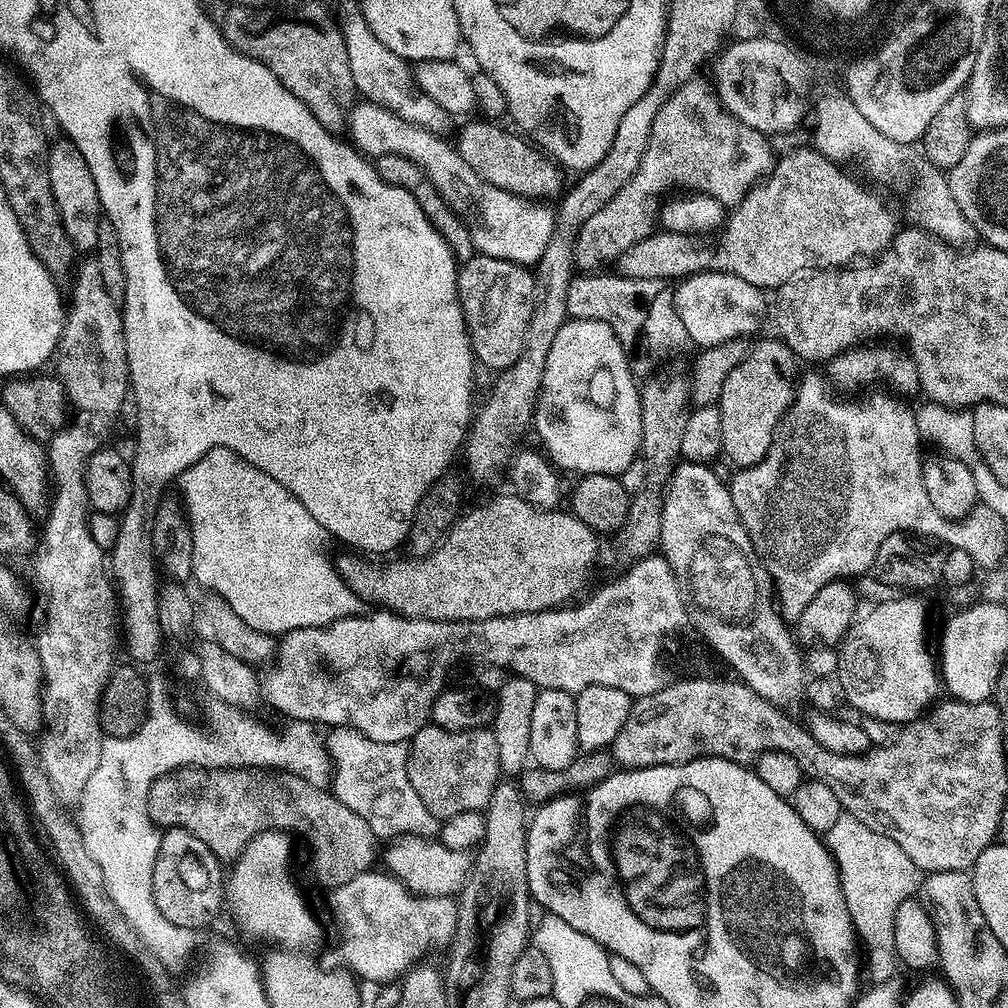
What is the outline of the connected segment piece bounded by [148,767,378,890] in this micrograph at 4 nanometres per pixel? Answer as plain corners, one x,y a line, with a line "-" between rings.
182,767
159,776
148,792
148,814
154,826
162,830
180,828
206,843
217,859
233,863
243,852
242,826
300,826
300,834
308,844
310,872
324,890
350,882
351,878
373,867
378,838
354,810
338,799
335,793
314,786
300,775
281,769
267,768
202,768

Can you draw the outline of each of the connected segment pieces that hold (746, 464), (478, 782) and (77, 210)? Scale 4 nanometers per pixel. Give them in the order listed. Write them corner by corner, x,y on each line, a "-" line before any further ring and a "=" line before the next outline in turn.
775,339
755,341
746,362
740,363
722,386
718,407
722,414
723,455
729,456
737,469
749,468
766,458
776,427
792,405
798,358
783,339
=
431,722
425,724
408,744
408,777
410,786
422,798
422,806
441,822
466,810
484,812
502,780
498,745
491,727
455,732
442,730
=
61,138
57,144
55,141
49,147
48,173
50,174
50,190
54,194
54,202
66,238
70,240
77,253
95,253
98,242
98,224
102,219
98,186
94,186
94,174
86,162
86,158
82,158
82,154
73,141

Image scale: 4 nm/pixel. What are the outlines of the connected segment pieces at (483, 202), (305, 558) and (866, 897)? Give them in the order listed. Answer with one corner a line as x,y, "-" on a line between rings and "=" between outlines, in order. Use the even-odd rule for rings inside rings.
361,99
348,110
347,135
351,143
365,156
375,158
382,154
402,154
410,158
434,182
442,198
468,223
477,253
490,258
505,259
525,266
534,266
546,254
550,238
556,229
556,208
540,198
519,196
510,190
490,186
466,162
451,143
443,140
440,132
431,132
400,118
386,106
=
212,448
180,475
179,484
184,495
182,508
192,532
195,583
223,599
246,626
259,632
283,634
295,628
320,628
361,611
357,589
348,583
342,572
340,576
328,553
327,530
314,522
310,510
306,510
282,482
274,482
270,474
262,474
258,466
250,466
250,462
234,454
234,450
=
847,814
840,816
838,822
823,834
822,839
840,875
846,910
866,961
867,979
869,976
873,985
893,979
898,967
894,916
902,902
919,893
922,881
920,868
910,862
906,850
902,850
898,842
886,838
886,834
878,834
878,830
870,830
866,822

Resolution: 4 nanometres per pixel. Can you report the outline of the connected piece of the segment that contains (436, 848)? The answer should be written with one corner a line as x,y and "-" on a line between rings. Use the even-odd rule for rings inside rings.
398,836
384,852
383,867
400,880
405,888
418,896
455,897
463,892
472,870
472,852
450,850
450,846
440,843
439,839
427,836

